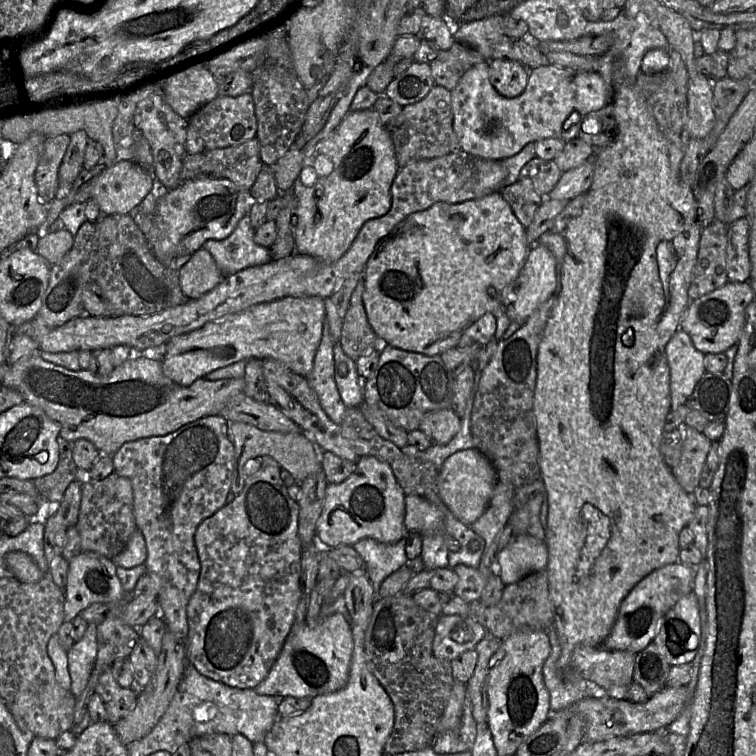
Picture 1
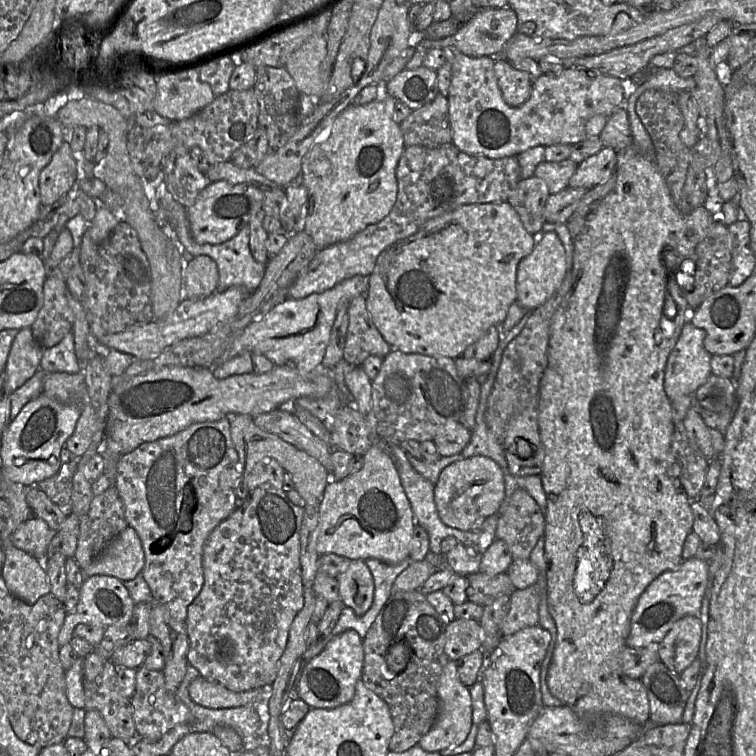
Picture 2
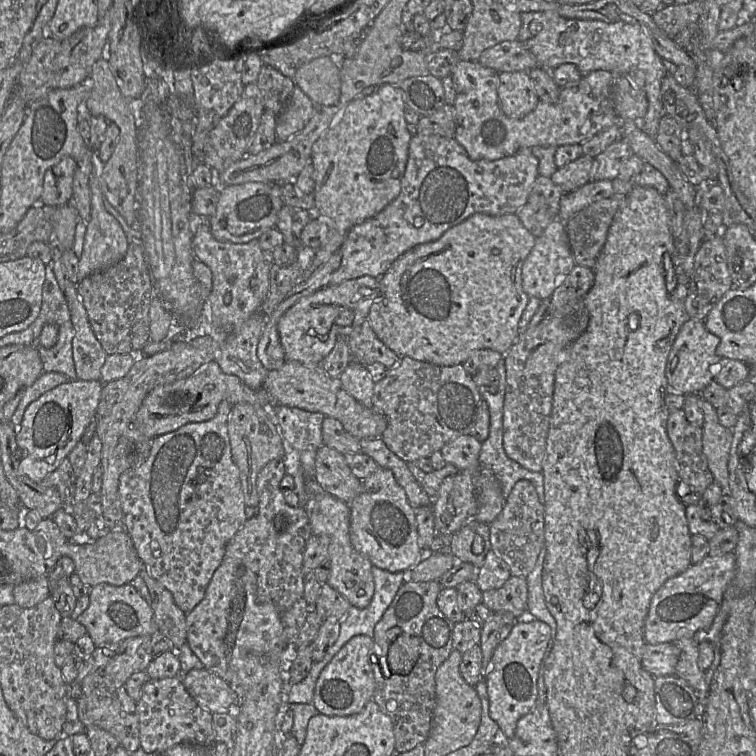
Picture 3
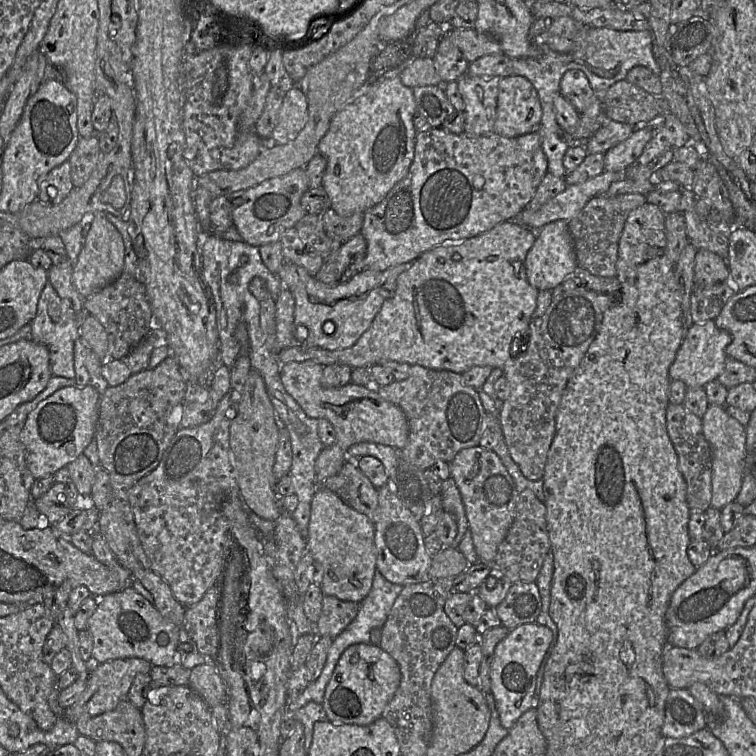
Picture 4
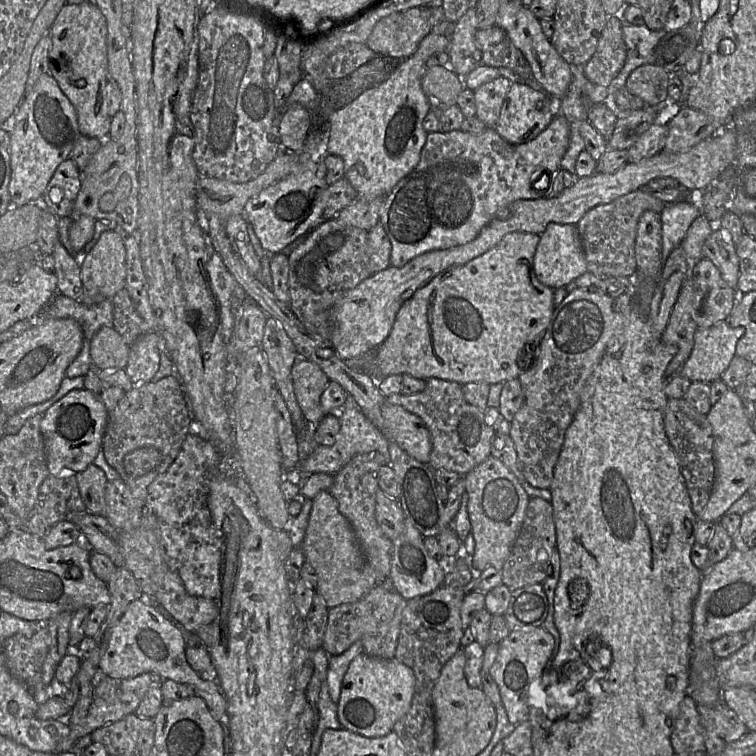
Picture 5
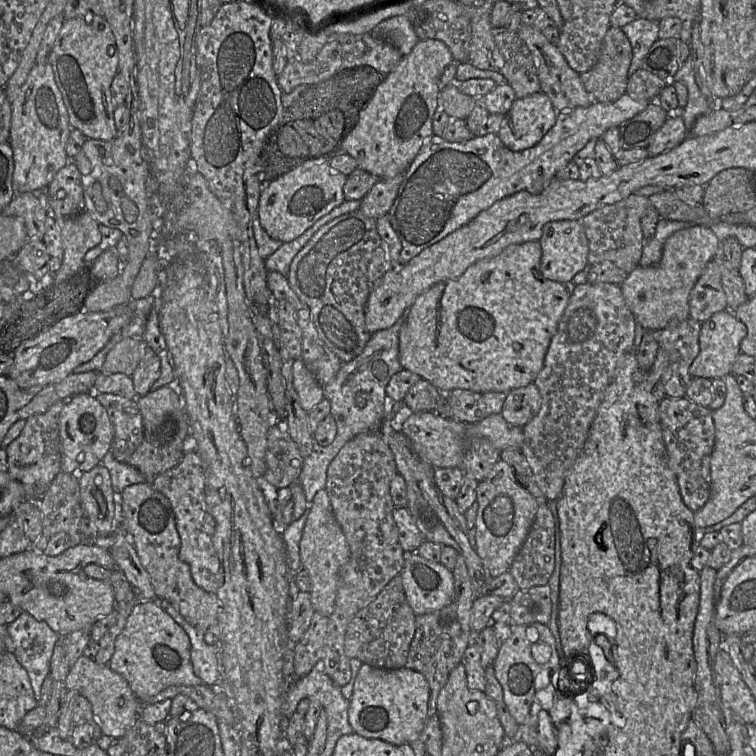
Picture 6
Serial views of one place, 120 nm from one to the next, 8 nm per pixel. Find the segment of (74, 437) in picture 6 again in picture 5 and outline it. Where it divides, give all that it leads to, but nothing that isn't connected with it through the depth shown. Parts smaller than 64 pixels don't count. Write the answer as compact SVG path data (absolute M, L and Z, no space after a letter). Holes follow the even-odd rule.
M71 390L43 414L40 430L44 439L49 475L74 475L93 463L101 450L108 412L95 395L86 390Z

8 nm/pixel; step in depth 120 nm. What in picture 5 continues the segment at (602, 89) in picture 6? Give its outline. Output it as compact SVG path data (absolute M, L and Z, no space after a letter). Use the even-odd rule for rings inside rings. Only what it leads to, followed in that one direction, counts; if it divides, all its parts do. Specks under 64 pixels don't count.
M619 16L608 17L597 48L584 65L584 76L593 84L607 87L623 68L627 49Z

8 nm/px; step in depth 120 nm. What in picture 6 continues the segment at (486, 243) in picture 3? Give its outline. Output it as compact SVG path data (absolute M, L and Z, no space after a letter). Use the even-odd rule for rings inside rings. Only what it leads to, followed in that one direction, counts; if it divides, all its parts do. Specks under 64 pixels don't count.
M539 241L513 244L504 249L498 256L472 264L459 278L439 282L420 294L402 319L399 333L399 362L402 368L419 375L442 392L466 389L480 394L487 392L508 393L513 389L533 383L543 368L550 342L557 331L559 320L571 296L571 293L563 284L543 277L540 271L541 256L542 250Z

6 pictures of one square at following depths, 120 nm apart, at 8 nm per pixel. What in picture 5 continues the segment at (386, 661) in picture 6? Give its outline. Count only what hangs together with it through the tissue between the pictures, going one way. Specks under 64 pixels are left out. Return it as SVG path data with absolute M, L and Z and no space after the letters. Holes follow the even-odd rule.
M376 585L356 602L329 608L323 639L324 650L331 655L339 655L354 642L361 641L367 655L382 659L395 658L406 601L397 590L386 590L381 585Z

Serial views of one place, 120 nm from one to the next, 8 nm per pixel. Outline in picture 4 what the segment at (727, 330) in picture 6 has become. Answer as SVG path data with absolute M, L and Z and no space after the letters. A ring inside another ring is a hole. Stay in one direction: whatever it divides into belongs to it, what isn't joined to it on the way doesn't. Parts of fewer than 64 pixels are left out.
M714 320L693 323L685 333L676 358L669 369L671 380L680 380L689 387L704 387L717 380L725 368L727 358L726 347L731 343L732 336L727 330L718 328Z

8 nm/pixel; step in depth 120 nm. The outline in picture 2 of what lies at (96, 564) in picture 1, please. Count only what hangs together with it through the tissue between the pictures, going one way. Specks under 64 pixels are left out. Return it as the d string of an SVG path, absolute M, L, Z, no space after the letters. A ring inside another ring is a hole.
M94 575L85 577L78 588L79 601L72 612L66 613L63 625L58 635L59 648L70 643L73 630L78 624L108 627L114 624L126 624L133 615L134 601L130 597L125 584L116 577Z

